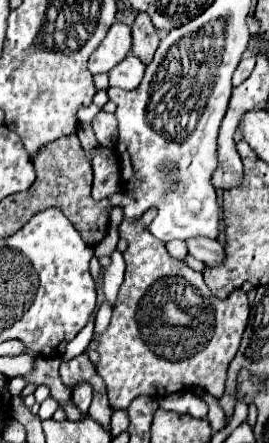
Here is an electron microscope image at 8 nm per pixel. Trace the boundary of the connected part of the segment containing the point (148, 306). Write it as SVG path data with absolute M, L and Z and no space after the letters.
M152 207L140 219L124 221L118 227L118 235L128 241L128 249L124 253L126 275L112 311L112 321L98 339L100 363L96 367L102 379L108 383L112 409L126 409L128 403L132 403L132 399L138 395L164 397L194 387L202 387L214 397L224 395L226 369L240 347L240 339L250 315L248 295L242 289L232 291L232 295L226 299L216 299L206 287L202 273L168 255L166 245L148 231L148 223L152 223L154 217L156 209Z

